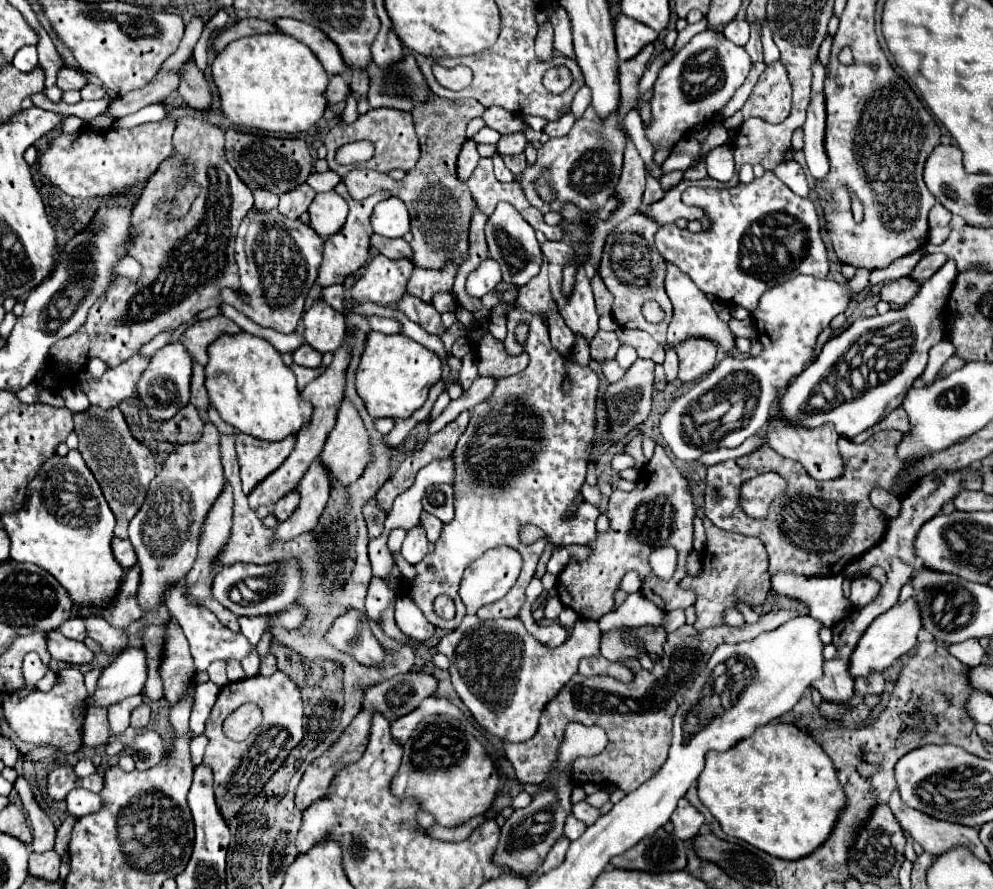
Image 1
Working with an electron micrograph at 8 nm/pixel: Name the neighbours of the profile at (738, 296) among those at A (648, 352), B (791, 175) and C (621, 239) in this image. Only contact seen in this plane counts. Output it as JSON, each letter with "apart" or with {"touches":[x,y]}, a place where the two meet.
{"A":"apart","B":{"touches":[787,186]},"C":{"touches":[656,245]}}

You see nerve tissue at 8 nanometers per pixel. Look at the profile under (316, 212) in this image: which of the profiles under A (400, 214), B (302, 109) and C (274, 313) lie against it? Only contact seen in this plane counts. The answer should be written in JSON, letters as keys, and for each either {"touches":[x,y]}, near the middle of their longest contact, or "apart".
{"A":"apart","B":"apart","C":{"touches":[316,231]}}

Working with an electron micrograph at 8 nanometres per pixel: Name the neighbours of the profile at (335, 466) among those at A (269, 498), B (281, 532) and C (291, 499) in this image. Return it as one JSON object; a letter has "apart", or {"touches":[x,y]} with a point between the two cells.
{"A":{"touches":[330,429]},"B":{"touches":[325,469]},"C":"apart"}

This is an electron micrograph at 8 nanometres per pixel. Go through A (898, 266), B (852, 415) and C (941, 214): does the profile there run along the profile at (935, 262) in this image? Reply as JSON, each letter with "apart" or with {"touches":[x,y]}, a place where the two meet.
{"A":{"touches":[915,264]},"B":{"touches":[935,272]},"C":"apart"}

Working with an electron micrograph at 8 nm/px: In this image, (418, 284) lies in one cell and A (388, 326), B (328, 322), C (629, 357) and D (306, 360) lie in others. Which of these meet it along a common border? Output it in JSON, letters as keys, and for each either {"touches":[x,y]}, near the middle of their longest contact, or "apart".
{"A":"apart","B":"apart","C":"apart","D":"apart"}

